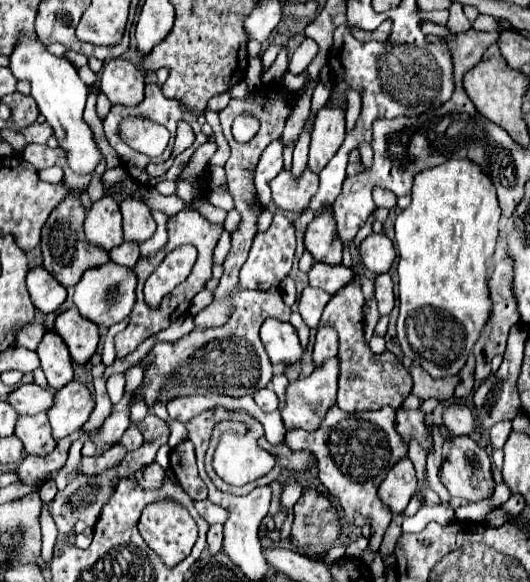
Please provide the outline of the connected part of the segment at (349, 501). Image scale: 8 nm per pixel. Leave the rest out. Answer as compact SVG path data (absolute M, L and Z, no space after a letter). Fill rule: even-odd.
M331 405L325 413L319 429L305 431L305 429L291 429L285 435L285 443L293 449L309 449L317 457L319 481L325 485L329 495L337 499L343 509L343 521L351 527L355 515L363 515L371 519L375 529L373 533L373 549L377 551L383 539L387 525L391 523L391 509L379 499L377 489L389 469L407 455L407 445L395 429L395 409L385 407L377 411L363 411L349 415L339 409L339 405ZM355 417L355 421L347 421Z

